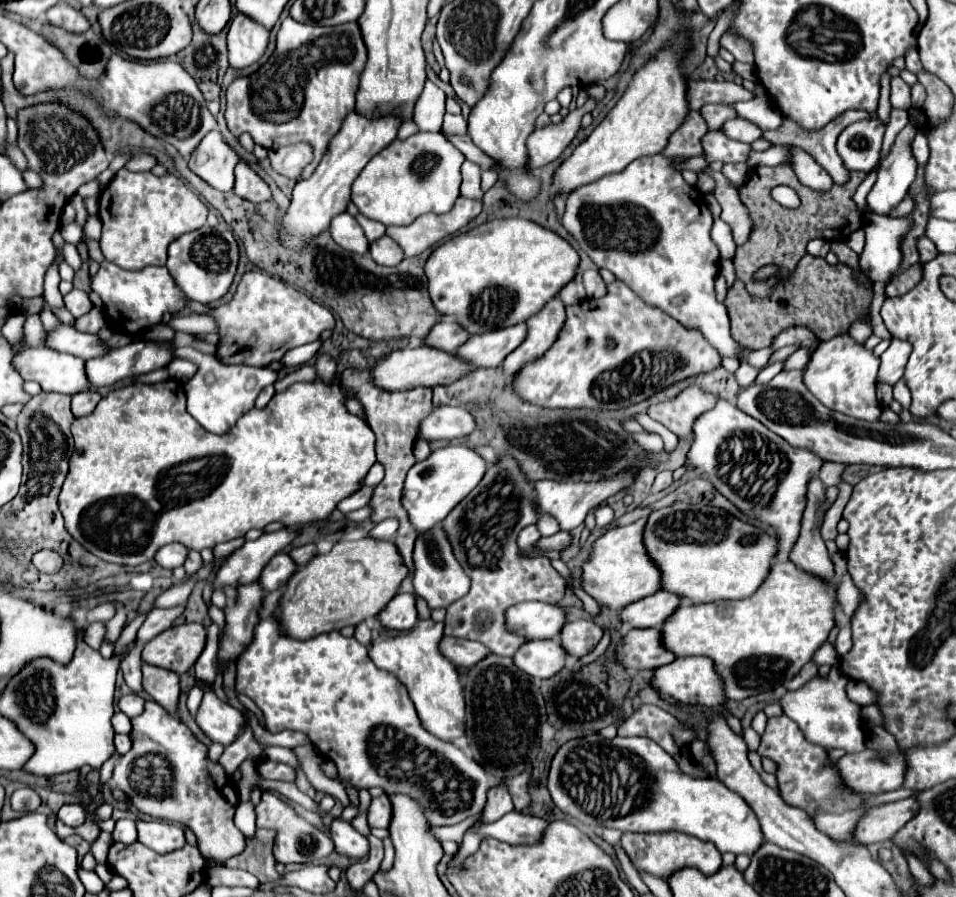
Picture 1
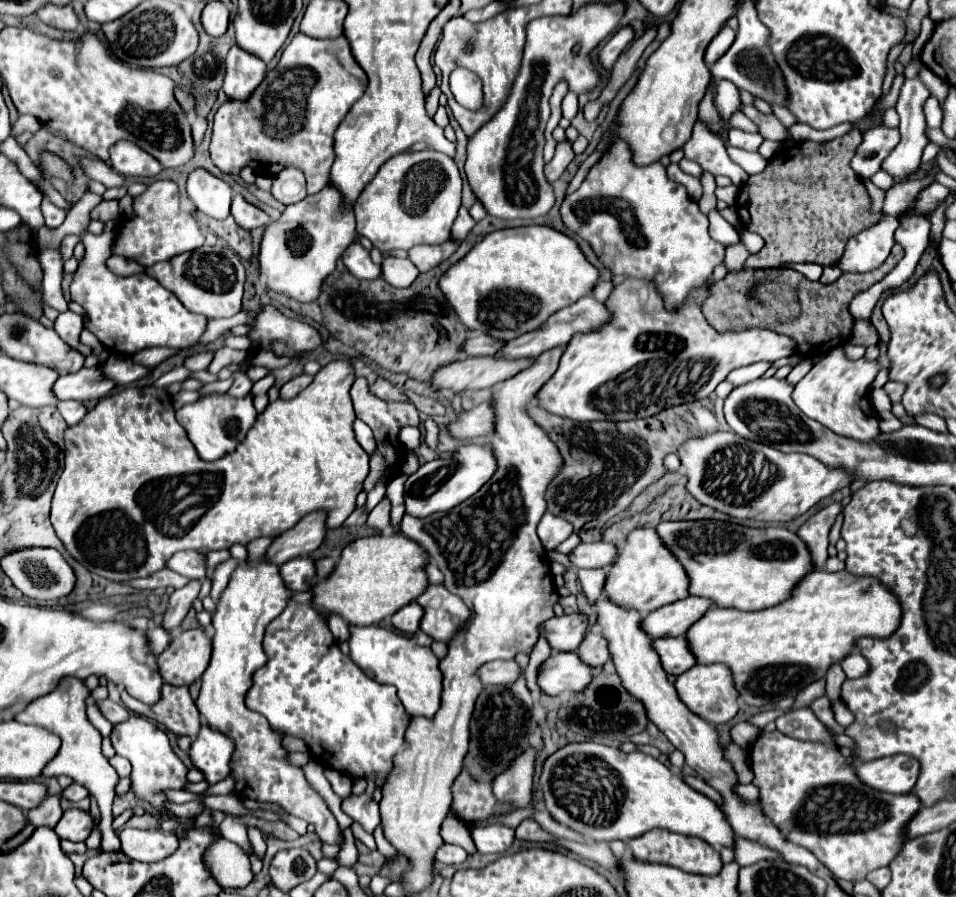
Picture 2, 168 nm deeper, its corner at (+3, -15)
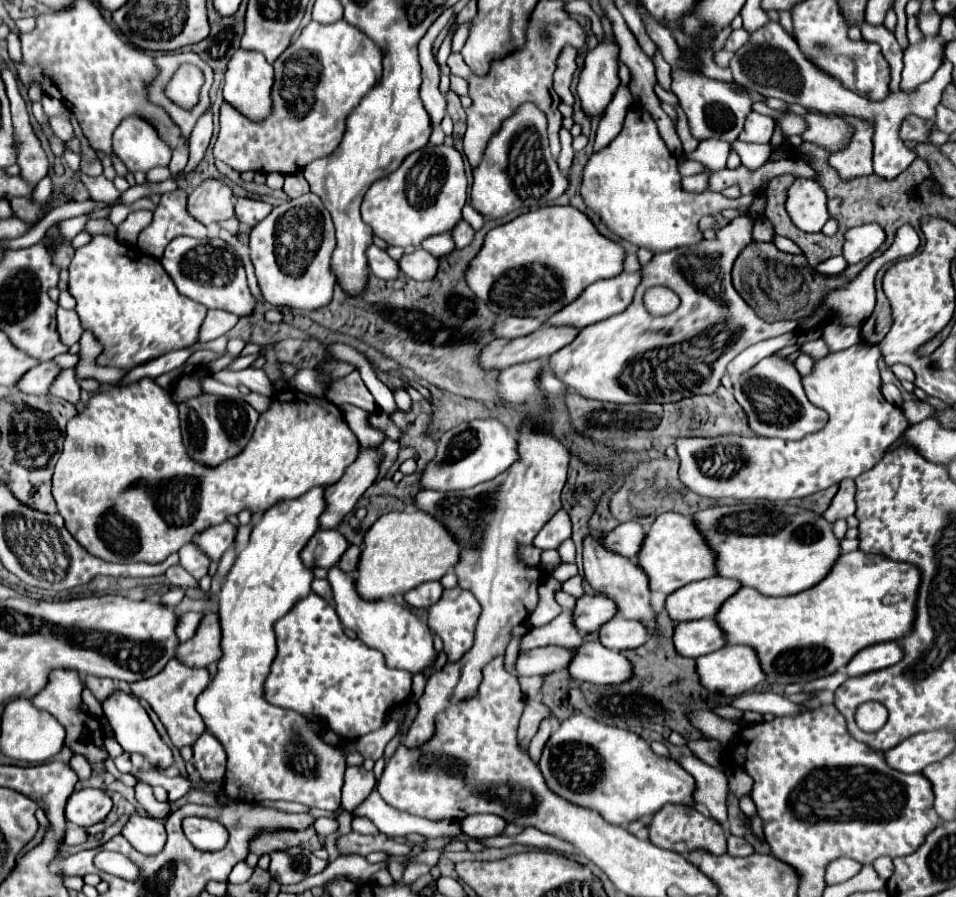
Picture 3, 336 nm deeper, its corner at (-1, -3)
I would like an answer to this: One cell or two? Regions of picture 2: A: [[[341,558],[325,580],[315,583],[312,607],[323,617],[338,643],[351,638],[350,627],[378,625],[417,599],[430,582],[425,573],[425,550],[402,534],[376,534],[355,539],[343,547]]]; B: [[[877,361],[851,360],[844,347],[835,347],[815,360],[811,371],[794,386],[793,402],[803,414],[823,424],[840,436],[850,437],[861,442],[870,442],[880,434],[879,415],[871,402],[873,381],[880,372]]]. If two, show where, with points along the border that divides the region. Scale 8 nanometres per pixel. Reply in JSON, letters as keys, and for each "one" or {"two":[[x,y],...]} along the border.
{"A":{"two":[[326,621],[334,613],[349,627]]},"B":"one"}

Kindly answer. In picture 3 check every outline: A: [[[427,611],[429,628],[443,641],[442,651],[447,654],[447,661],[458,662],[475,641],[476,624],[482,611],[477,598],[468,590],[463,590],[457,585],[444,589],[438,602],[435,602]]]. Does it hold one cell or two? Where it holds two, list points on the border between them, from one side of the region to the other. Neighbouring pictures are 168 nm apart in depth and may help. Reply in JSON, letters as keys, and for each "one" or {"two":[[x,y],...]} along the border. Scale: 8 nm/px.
{"A":"one"}

